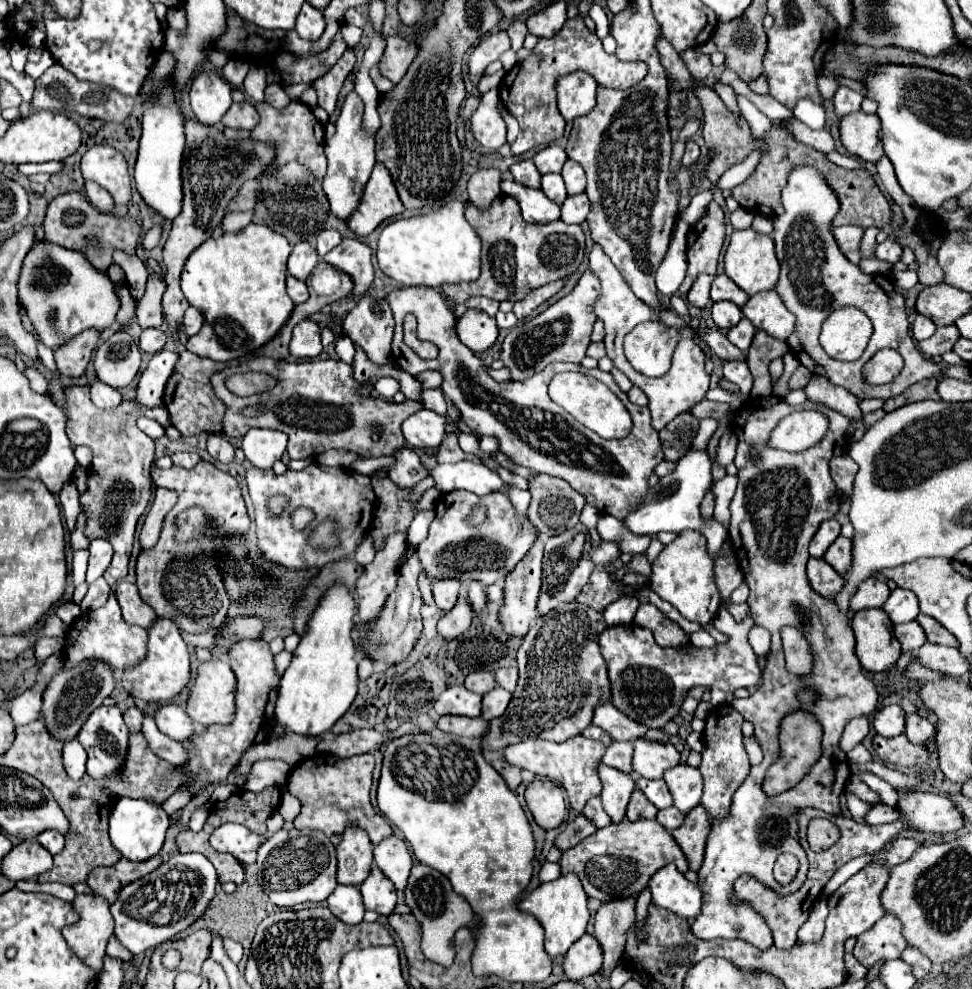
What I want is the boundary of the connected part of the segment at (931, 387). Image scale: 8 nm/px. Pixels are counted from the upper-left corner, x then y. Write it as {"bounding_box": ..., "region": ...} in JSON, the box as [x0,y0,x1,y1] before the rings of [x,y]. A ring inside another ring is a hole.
{"bounding_box":[884,378,940,412],"region":[[[930,378],[930,380],[922,380],[914,386],[910,386],[904,394],[896,396],[896,398],[890,398],[884,402],[884,410],[886,412],[892,412],[904,404],[910,404],[910,402],[920,402],[920,400],[940,400],[938,392],[936,392],[936,386],[938,386],[938,380],[936,378]]]}

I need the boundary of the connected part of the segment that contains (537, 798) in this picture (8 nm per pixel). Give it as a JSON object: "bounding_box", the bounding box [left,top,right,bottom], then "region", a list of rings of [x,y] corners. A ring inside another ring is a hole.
{"bounding_box":[526,780,566,830],"region":[[[534,780],[526,788],[526,804],[538,826],[554,830],[566,820],[564,792],[550,780]]]}

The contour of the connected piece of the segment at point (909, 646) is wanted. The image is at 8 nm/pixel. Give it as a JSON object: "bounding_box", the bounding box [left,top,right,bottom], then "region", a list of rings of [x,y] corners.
{"bounding_box":[894,620,926,652],"region":[[[916,620],[914,622],[906,622],[906,624],[896,624],[894,626],[894,634],[900,640],[904,652],[916,652],[926,642],[924,630],[922,630],[922,626],[918,626]]]}

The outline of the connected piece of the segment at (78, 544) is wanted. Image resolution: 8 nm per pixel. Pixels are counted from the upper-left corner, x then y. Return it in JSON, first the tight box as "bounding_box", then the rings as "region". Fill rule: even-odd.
{"bounding_box":[70,514,90,552],"region":[[[80,514],[80,520],[78,520],[78,528],[70,534],[70,548],[72,552],[78,552],[78,550],[88,550],[90,548],[90,542],[84,538],[82,534],[82,528],[84,528],[84,514]]]}

